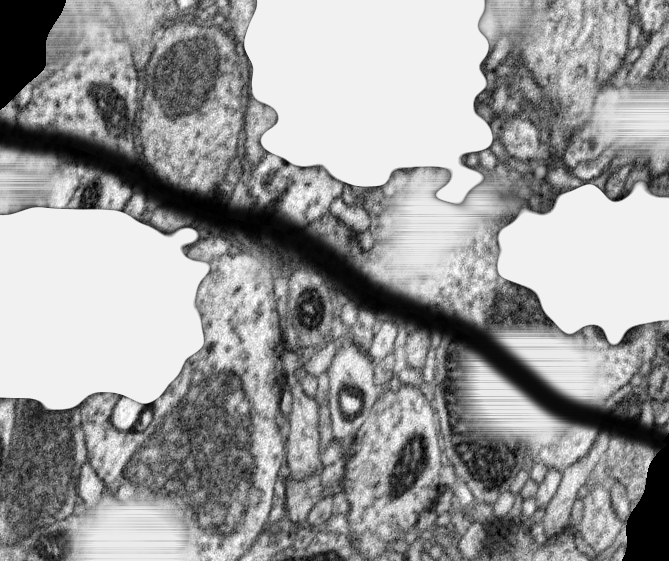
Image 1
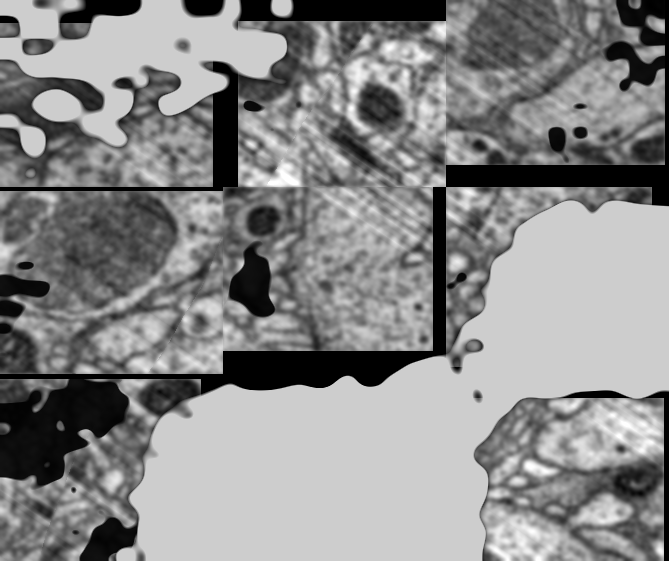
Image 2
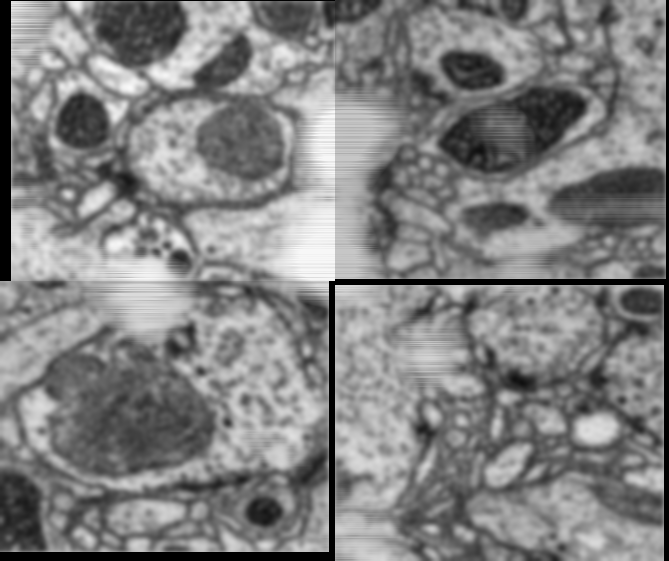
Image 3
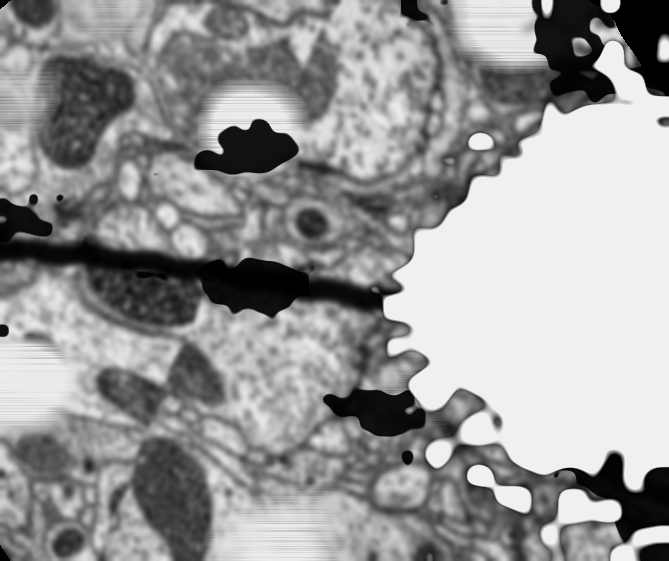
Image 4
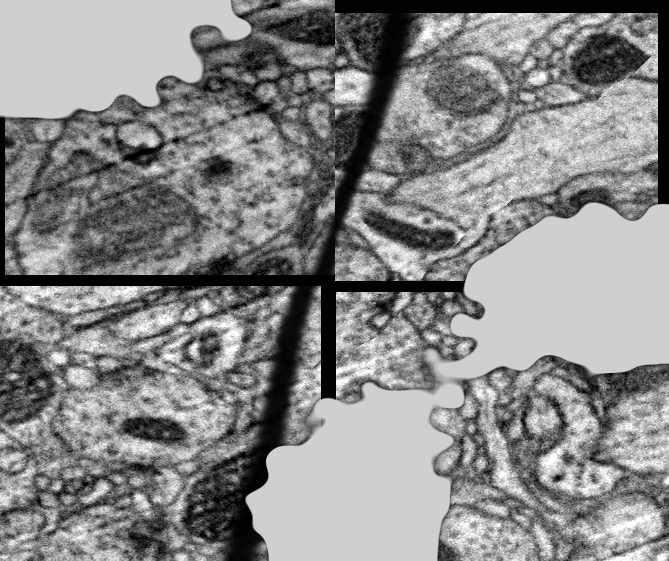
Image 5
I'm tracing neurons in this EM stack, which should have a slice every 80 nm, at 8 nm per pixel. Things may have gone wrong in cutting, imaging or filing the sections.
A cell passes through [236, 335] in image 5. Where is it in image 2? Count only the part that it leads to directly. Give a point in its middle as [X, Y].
[206, 318]

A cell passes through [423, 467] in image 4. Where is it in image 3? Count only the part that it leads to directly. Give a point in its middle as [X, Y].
[501, 471]

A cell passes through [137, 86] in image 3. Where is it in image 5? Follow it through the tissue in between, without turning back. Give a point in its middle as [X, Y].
[350, 86]

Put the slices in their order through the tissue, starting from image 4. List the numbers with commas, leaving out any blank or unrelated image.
4, 2, 3, 1, 5

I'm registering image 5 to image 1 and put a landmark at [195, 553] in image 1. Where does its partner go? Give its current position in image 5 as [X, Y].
[29, 247]

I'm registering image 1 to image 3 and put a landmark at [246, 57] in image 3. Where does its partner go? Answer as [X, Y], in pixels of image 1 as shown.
[96, 77]

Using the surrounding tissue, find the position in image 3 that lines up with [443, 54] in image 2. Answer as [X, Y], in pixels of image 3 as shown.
[162, 94]

